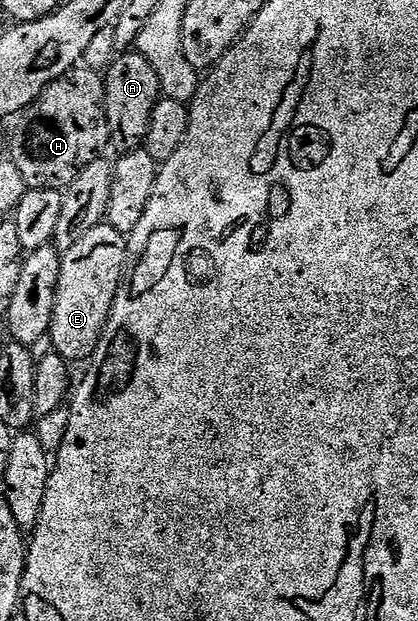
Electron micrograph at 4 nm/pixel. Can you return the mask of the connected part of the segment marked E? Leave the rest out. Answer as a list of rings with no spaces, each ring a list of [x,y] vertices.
[[[107,222],[92,228],[83,238],[79,238],[79,242],[75,242],[75,246],[71,246],[71,250],[63,253],[54,300],[54,316],[47,335],[49,340],[53,339],[52,351],[57,352],[63,359],[70,362],[88,361],[93,357],[101,341],[101,336],[105,332],[117,292],[121,289],[127,275],[127,261],[129,259],[129,246],[126,237],[121,236],[119,230],[115,230]]]

